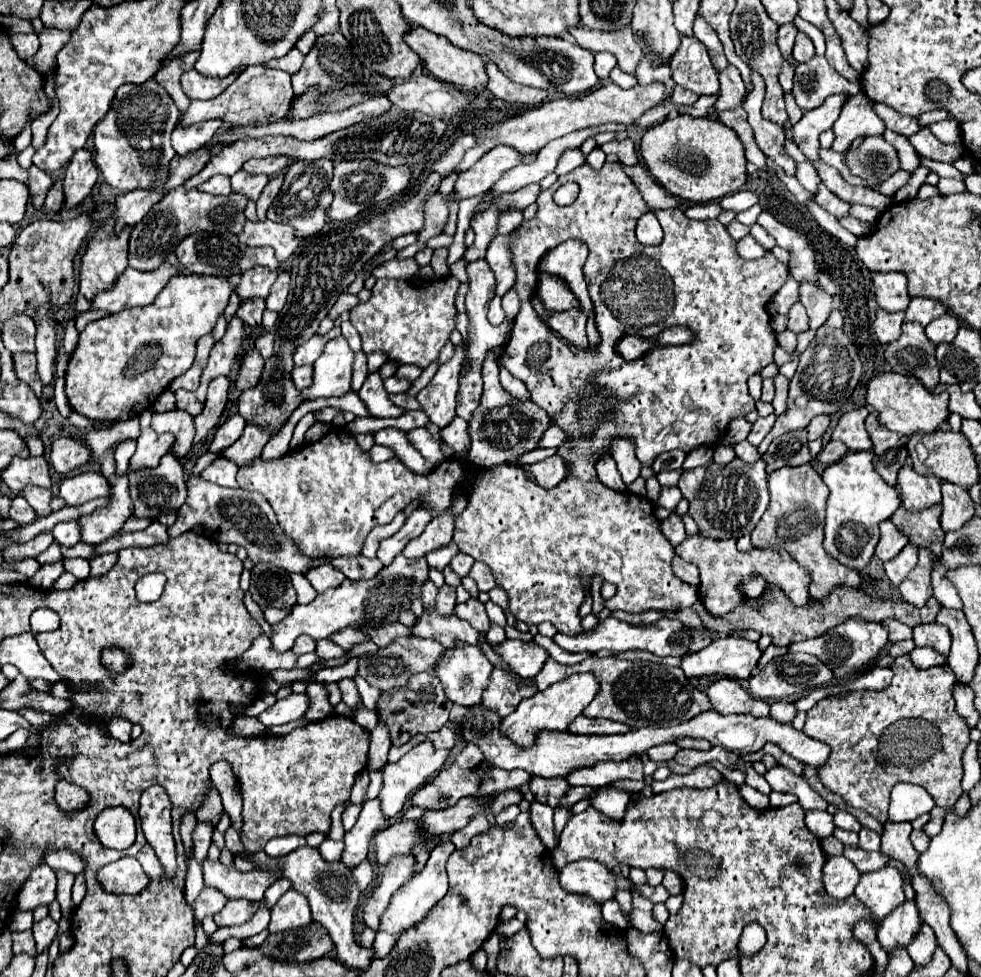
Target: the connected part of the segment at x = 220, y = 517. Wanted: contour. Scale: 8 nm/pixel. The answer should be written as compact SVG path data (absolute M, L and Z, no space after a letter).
M192 476L186 484L188 484L188 498L186 498L186 504L182 504L182 508L178 510L176 522L168 528L170 538L176 538L188 530L202 526L204 534L210 540L246 548L248 558L254 564L270 562L284 568L286 572L298 572L298 574L306 574L310 568L316 568L318 564L322 564L322 560L312 560L308 556L302 556L292 544L292 540L288 540L280 532L276 516L262 494L246 492L242 488L222 488L218 484L202 480L200 476Z

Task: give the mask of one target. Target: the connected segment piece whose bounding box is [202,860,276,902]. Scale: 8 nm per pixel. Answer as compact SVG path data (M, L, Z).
M204 860L202 872L204 872L206 886L220 890L226 898L232 900L246 898L246 900L260 902L264 890L276 880L272 878L270 872L256 872L256 870L238 872L236 868L224 866L220 862L210 862L210 860Z

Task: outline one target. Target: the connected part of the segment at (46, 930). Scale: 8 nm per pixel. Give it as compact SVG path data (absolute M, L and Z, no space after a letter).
M48 916L48 918L40 920L40 922L34 922L32 932L34 932L34 938L36 938L36 950L38 950L38 954L40 954L40 952L46 950L46 948L52 944L52 940L56 938L58 922L54 922L54 920Z

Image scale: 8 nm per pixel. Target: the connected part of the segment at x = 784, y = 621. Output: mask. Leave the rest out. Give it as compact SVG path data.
M838 586L838 588L834 588L834 592L826 600L820 600L818 604L806 604L806 606L794 606L780 590L776 592L776 588L774 588L774 590L766 592L766 604L758 610L748 608L746 600L742 600L742 604L738 604L730 614L726 614L722 618L712 618L704 610L702 602L696 602L692 606L692 610L700 616L706 630L720 632L724 636L730 634L732 630L756 630L762 636L768 634L772 638L774 646L788 646L792 642L800 642L800 640L806 640L806 638L816 638L816 636L824 634L826 630L842 624L848 618L864 618L864 620L876 620L876 622L884 622L884 620L892 618L892 620L900 620L900 622L908 624L910 628L920 626L920 624L930 624L930 622L934 622L938 610L940 610L940 604L934 598L930 598L922 608L904 606L902 602L880 602L880 600L872 600L862 590Z

